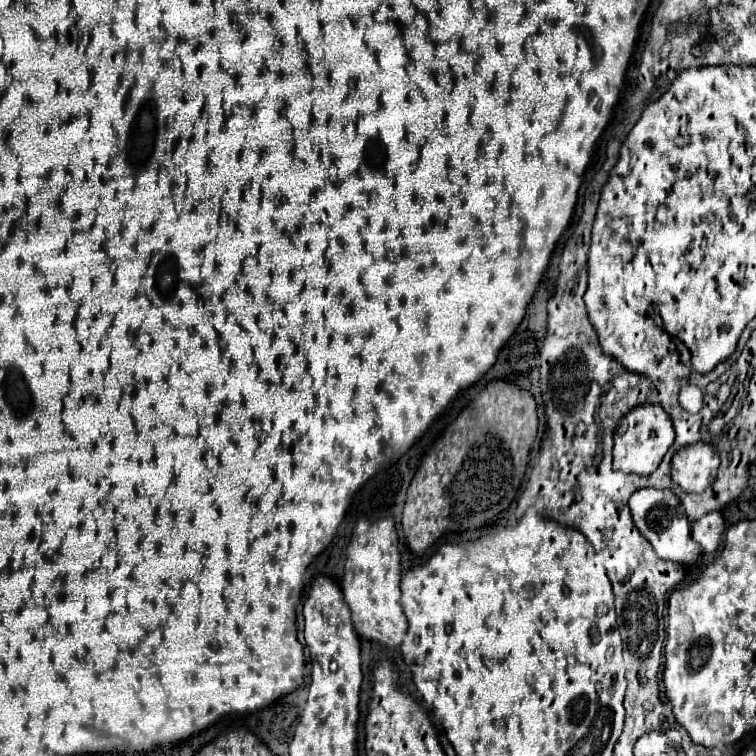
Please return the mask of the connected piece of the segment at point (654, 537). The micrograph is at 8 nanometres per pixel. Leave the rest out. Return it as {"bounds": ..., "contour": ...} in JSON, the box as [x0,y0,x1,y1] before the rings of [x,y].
{"bounds":[630,488,700,566],"contour":[[[644,488],[636,492],[630,498],[630,512],[632,512],[636,528],[652,544],[658,558],[684,564],[684,566],[692,566],[698,560],[700,548],[696,542],[690,540],[690,522],[686,520],[682,506],[678,504],[676,496],[670,490],[652,490],[652,488],[646,490]]]}

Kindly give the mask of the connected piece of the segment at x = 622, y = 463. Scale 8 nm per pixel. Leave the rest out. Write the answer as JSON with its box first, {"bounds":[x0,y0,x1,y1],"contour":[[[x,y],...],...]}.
{"bounds":[612,404,674,476],"contour":[[[658,404],[636,406],[624,416],[624,420],[620,422],[620,426],[614,432],[612,466],[614,466],[614,470],[620,470],[624,474],[638,474],[638,476],[652,474],[658,468],[658,464],[662,462],[662,458],[668,452],[668,448],[672,446],[672,442],[674,442],[672,420],[662,410],[662,406],[658,406]]]}

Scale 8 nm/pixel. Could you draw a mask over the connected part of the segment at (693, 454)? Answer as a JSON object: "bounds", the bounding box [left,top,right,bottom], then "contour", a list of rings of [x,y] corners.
{"bounds":[670,442,720,494],"contour":[[[696,442],[680,448],[670,466],[672,482],[688,494],[704,492],[716,478],[720,458],[706,442]]]}

